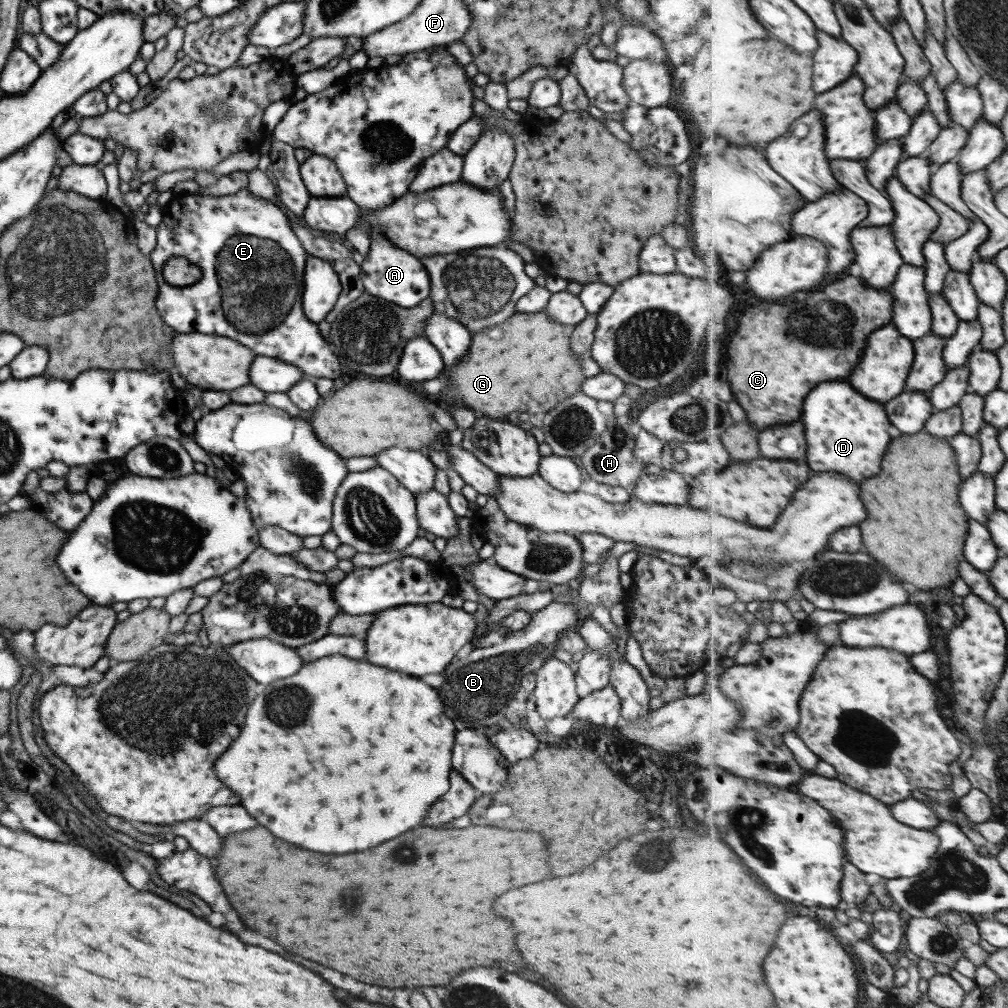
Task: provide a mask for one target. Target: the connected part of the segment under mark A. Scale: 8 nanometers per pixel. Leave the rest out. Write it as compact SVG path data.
M371 232L369 239L371 241L369 252L360 265L359 279L364 291L368 295L386 300L401 308L417 306L428 296L430 289L430 279L421 261L417 257L392 246L387 240L383 239L383 236L376 233Z

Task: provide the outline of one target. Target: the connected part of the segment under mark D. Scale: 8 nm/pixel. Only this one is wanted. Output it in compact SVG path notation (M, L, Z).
M825 382L805 400L805 428L807 428L807 460L813 472L843 472L851 474L853 482L873 478L881 472L883 454L891 442L891 422L885 408L859 394L851 384Z

